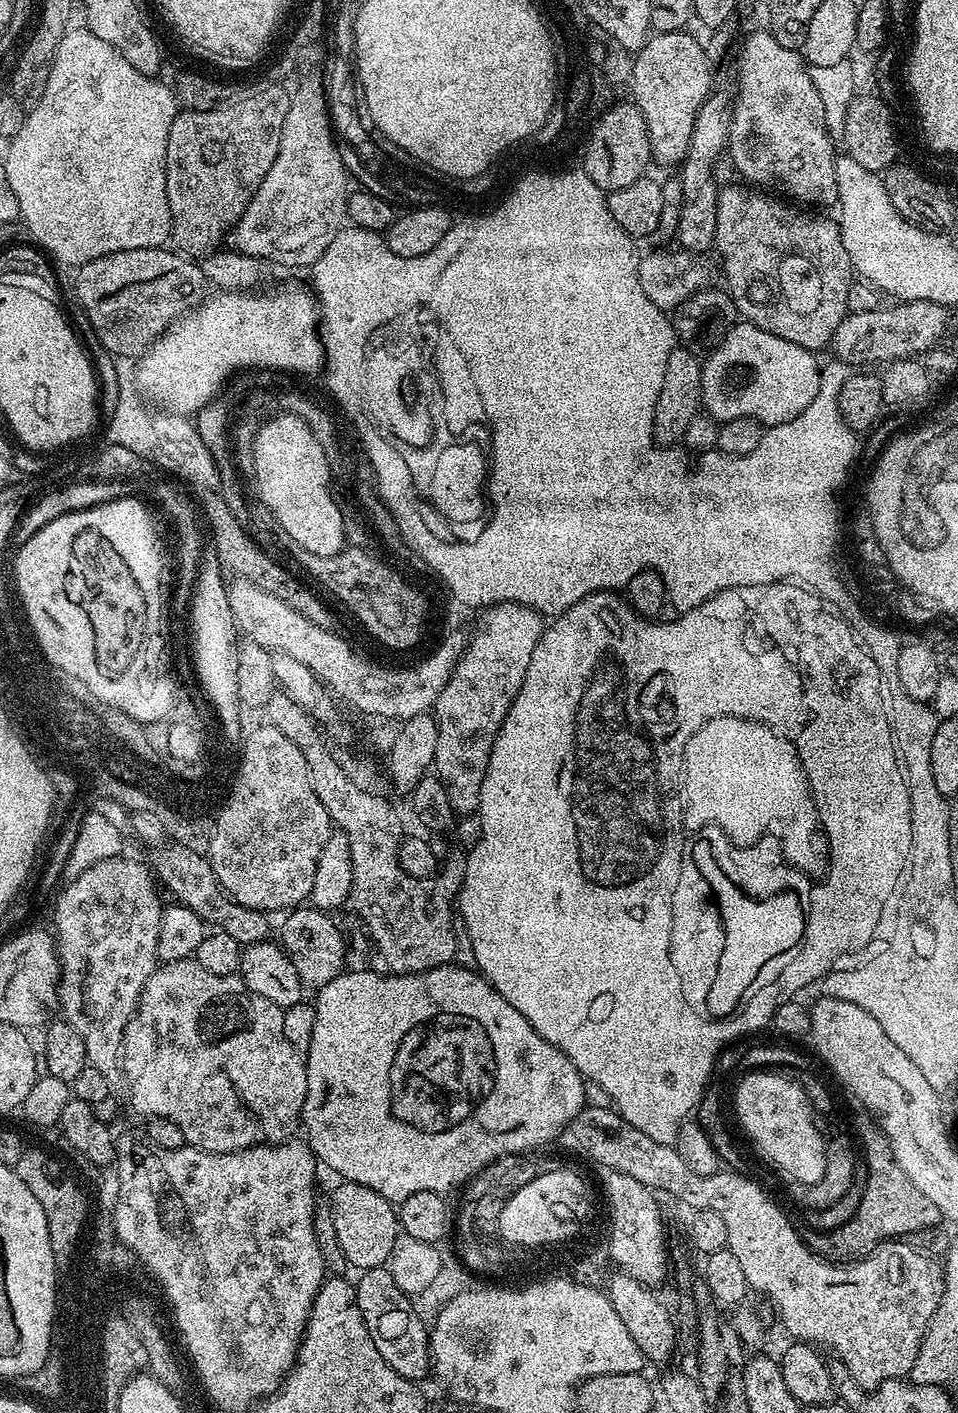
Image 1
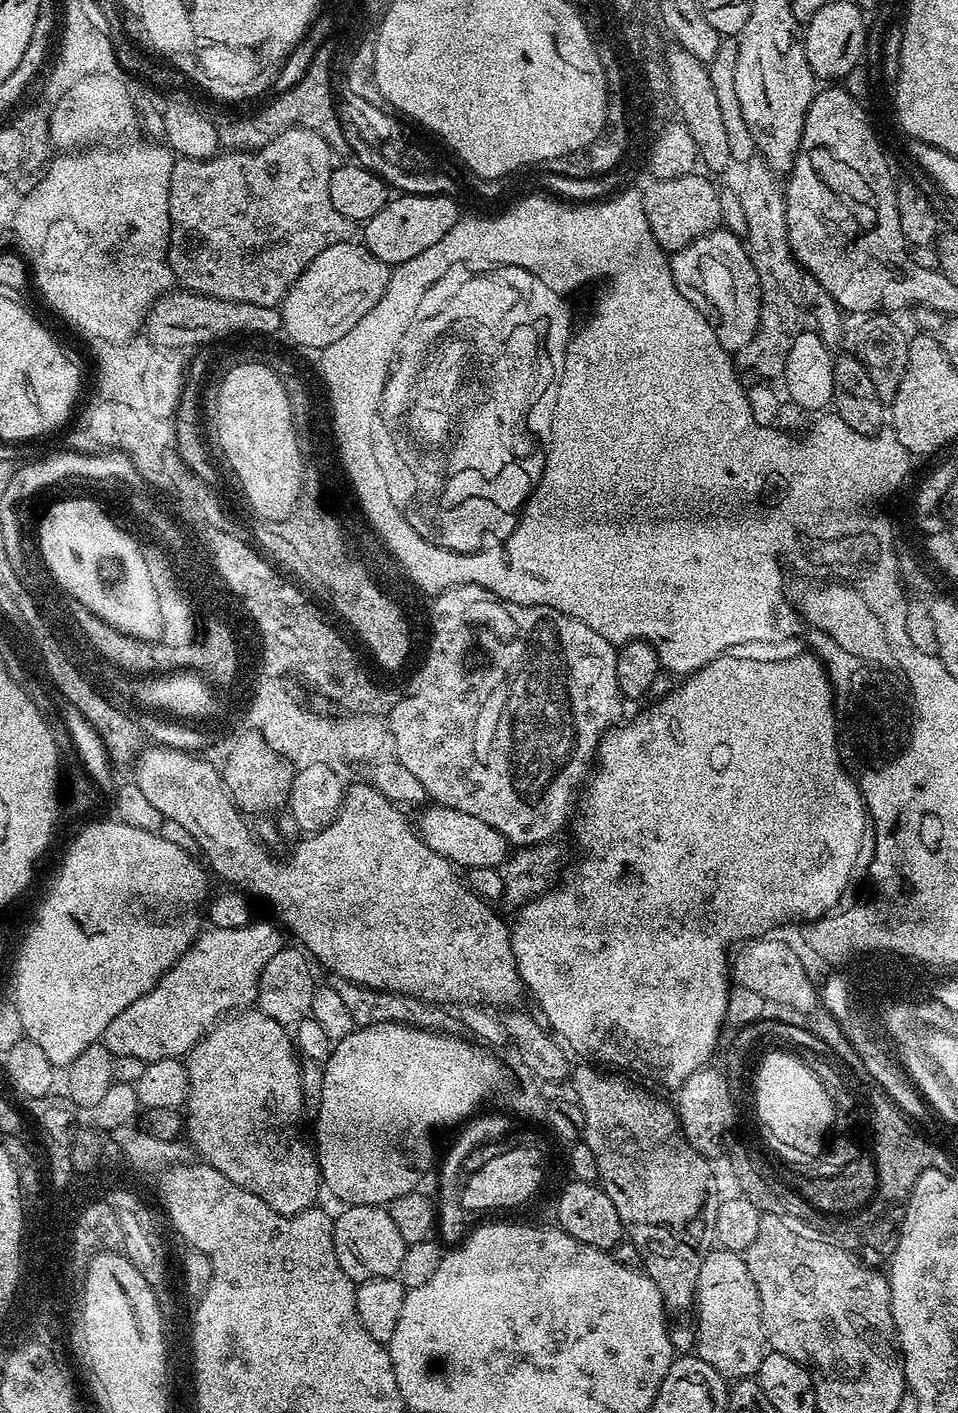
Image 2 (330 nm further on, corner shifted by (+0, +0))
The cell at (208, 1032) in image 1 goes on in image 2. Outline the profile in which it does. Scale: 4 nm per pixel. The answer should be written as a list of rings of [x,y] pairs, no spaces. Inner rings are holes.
[[[240,1010],[235,1014],[223,1017],[200,1041],[193,1046],[186,1057],[186,1071],[188,1074],[188,1090],[186,1093],[186,1136],[191,1147],[200,1151],[199,1159],[209,1164],[214,1170],[218,1170],[230,1182],[242,1186],[242,1190],[250,1190],[262,1202],[270,1206],[283,1216],[297,1216],[299,1212],[313,1207],[317,1203],[316,1195],[322,1192],[322,1181],[320,1178],[320,1161],[314,1151],[313,1145],[308,1144],[300,1137],[300,1120],[304,1111],[304,1095],[302,1094],[302,1082],[300,1081],[300,1065],[298,1053],[294,1047],[293,1037],[285,1025],[274,1022],[264,1012],[259,1010]]]

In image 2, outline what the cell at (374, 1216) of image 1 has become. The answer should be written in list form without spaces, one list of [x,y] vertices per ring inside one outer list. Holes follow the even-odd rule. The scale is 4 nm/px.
[[[354,1204],[343,1209],[345,1212],[335,1217],[332,1225],[334,1250],[338,1254],[338,1266],[353,1282],[377,1280],[396,1276],[402,1266],[405,1242],[394,1226],[387,1207],[378,1204]]]

